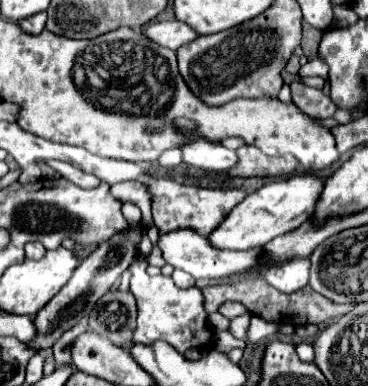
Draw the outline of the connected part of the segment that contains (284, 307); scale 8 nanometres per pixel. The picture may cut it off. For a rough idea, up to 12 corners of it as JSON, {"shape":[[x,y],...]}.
{"shape":[[262,279],[202,289],[204,309],[240,301],[266,321],[328,323],[352,309],[312,287],[280,293]]}

